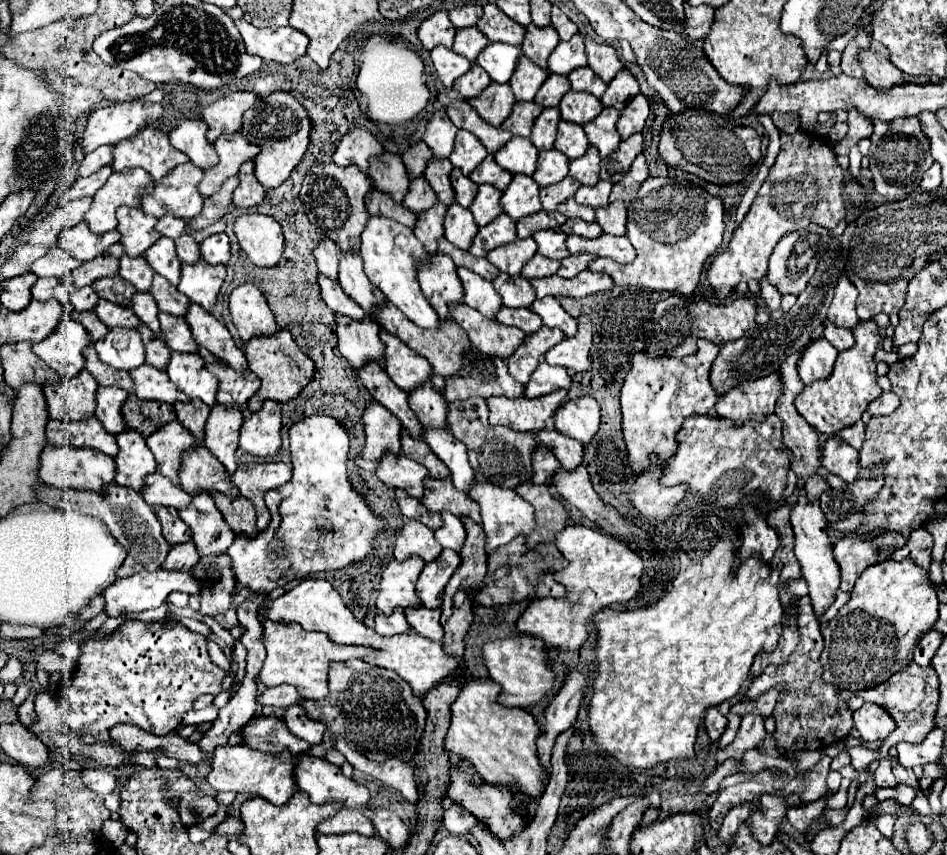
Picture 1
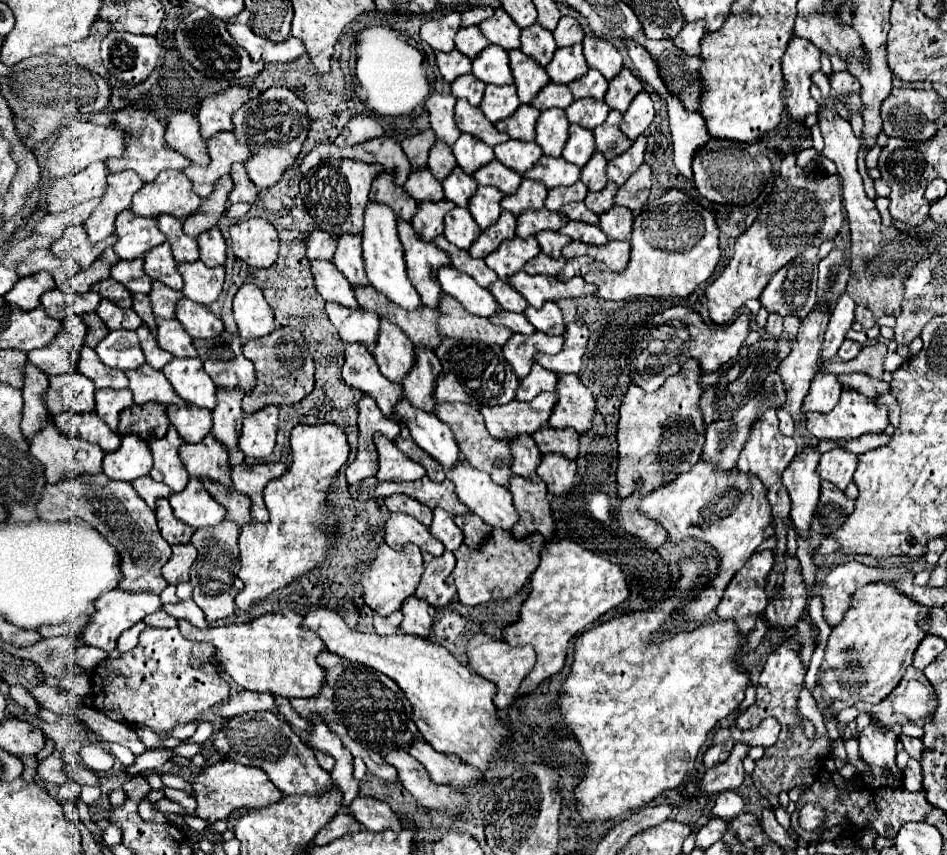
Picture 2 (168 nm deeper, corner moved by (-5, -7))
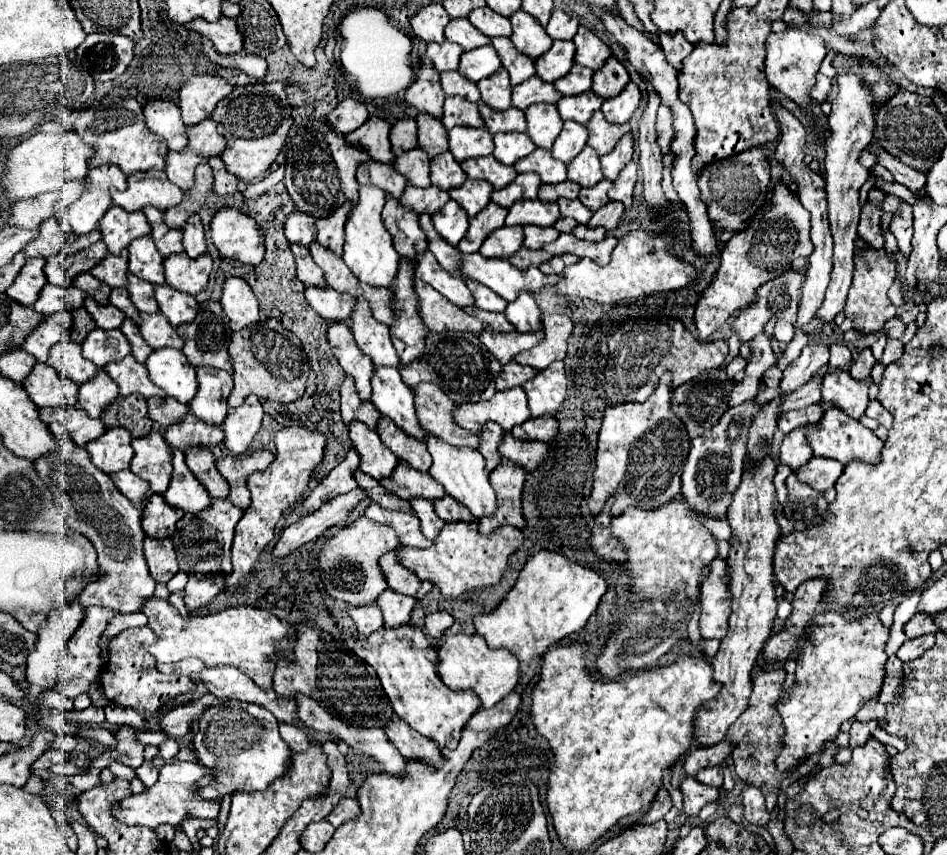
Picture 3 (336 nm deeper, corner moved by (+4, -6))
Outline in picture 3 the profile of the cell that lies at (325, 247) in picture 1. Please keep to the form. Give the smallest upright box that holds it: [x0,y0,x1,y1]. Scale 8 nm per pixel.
[284,211,316,247]

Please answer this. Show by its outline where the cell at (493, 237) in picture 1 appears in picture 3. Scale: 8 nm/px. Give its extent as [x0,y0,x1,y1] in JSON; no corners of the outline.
[458,203,506,253]

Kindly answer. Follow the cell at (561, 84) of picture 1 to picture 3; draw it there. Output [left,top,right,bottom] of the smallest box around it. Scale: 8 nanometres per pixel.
[512,75,562,109]

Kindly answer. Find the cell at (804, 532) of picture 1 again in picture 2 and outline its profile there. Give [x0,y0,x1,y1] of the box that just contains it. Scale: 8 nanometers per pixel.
[783,444,819,538]

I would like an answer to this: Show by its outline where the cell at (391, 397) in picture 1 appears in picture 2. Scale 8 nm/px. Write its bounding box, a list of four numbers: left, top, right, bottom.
[343,344,401,418]

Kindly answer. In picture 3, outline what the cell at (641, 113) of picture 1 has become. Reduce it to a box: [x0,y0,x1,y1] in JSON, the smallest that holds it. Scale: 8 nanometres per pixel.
[602,83,642,125]

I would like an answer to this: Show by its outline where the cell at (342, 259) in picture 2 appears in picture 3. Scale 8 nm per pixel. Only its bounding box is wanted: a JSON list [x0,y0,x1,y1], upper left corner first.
[316,203,348,257]

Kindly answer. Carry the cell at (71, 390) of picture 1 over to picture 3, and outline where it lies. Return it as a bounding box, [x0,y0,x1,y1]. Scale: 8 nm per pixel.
[22,363,78,407]

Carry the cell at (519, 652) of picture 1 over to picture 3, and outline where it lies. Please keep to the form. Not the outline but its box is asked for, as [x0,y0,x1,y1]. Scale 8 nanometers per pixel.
[438,635,520,707]

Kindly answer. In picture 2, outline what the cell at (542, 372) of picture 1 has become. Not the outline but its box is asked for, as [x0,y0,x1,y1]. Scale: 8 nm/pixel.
[517,364,557,400]

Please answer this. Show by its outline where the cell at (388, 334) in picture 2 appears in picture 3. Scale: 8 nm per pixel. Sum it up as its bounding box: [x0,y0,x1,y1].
[352,299,400,367]

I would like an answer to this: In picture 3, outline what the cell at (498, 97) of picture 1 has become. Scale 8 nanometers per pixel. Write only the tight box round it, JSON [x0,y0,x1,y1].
[478,69,512,111]

